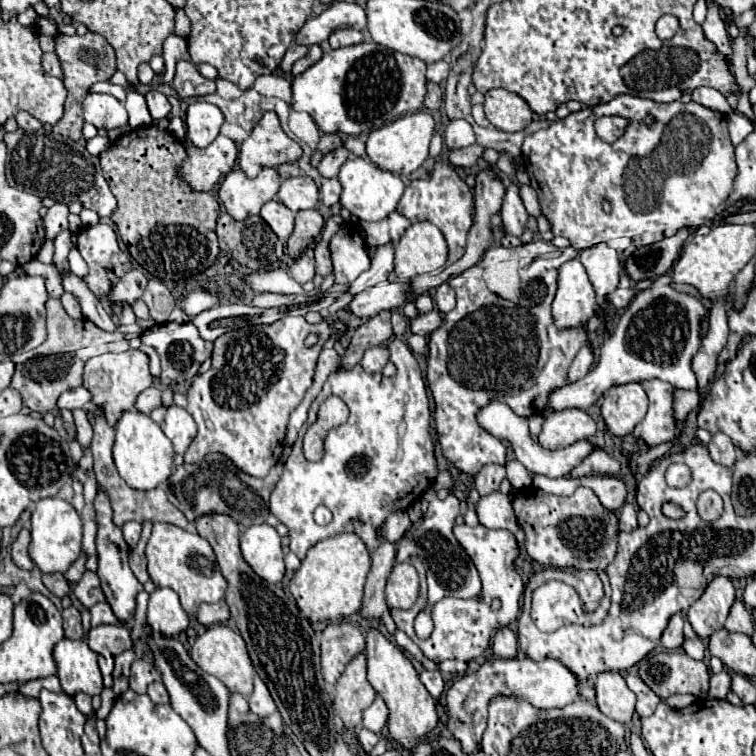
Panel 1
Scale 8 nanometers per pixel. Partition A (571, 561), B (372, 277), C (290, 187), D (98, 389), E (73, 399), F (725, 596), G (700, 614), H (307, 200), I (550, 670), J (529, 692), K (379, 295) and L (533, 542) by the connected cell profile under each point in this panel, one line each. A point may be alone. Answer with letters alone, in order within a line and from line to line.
A L
B
C H
D
E
F G
I J
K

